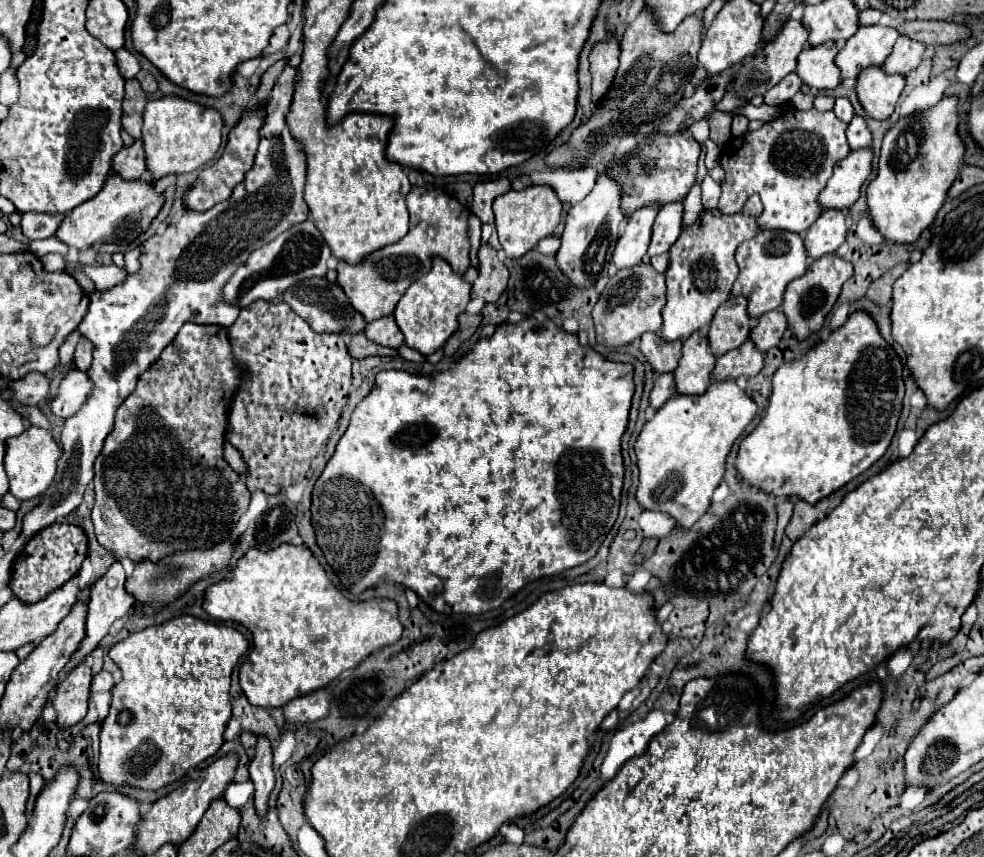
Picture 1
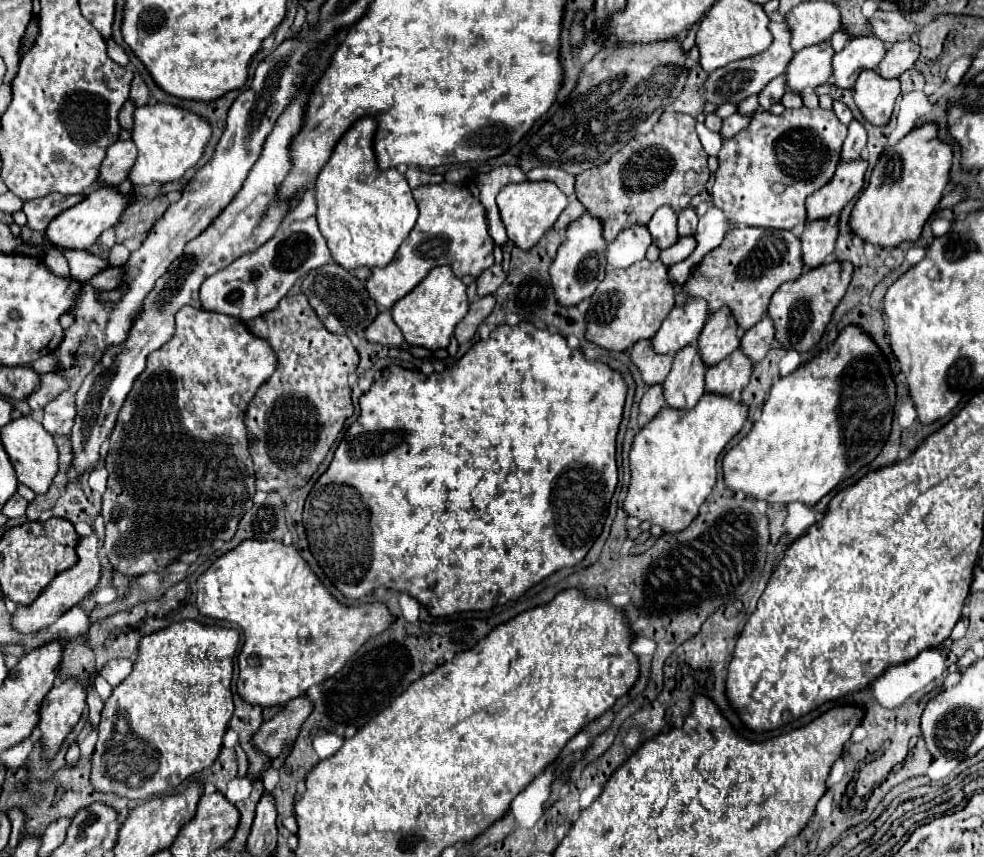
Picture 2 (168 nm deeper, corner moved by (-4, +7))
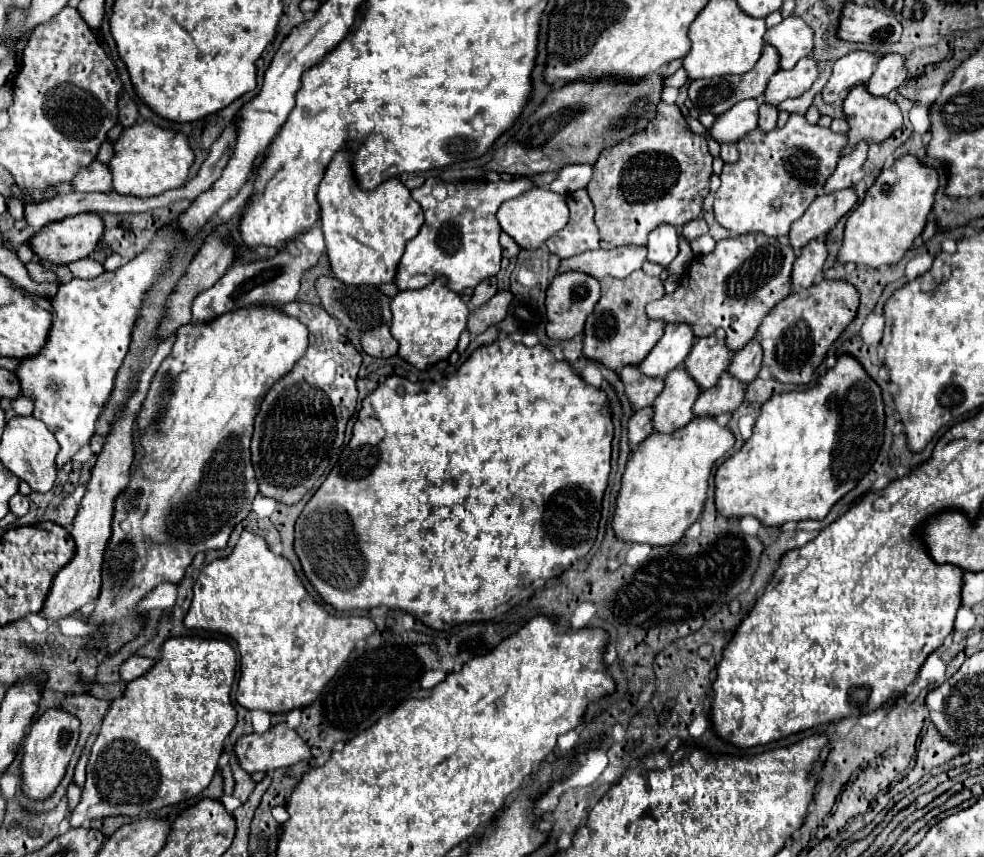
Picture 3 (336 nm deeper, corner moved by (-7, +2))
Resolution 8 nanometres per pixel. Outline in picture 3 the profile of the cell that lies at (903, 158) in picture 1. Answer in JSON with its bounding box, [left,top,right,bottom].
[837,155,939,269]

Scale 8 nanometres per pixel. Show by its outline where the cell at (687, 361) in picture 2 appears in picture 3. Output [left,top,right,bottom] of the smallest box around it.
[653,367,701,433]

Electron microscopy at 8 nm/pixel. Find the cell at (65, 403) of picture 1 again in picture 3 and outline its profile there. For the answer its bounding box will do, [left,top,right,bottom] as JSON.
[11,397,33,415]

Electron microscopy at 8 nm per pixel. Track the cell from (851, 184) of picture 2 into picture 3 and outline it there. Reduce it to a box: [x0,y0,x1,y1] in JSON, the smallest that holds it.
[789,189,857,251]

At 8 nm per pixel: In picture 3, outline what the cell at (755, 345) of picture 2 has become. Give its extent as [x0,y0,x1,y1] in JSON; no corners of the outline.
[727,339,763,385]

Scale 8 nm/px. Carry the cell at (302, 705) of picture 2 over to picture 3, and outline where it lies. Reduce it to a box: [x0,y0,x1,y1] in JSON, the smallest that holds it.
[233,723,311,773]

